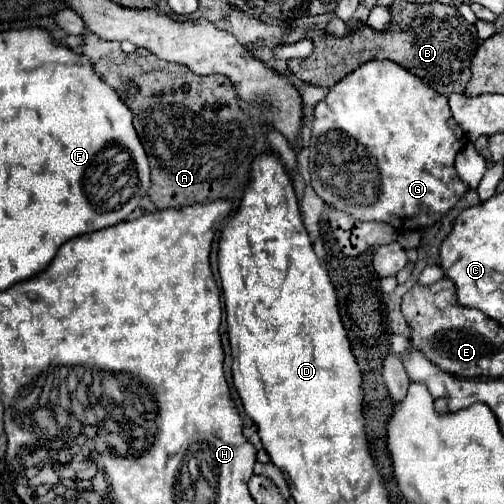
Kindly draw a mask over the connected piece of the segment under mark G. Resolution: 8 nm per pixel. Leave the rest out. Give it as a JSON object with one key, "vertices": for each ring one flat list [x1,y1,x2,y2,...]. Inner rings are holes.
{"vertices":[[371,60,337,82,315,106,309,144,311,186,323,202,355,216,359,222,387,222,397,230,427,228,439,222,469,190,455,170,455,156,465,144,467,136,453,120,443,94,399,64]]}

